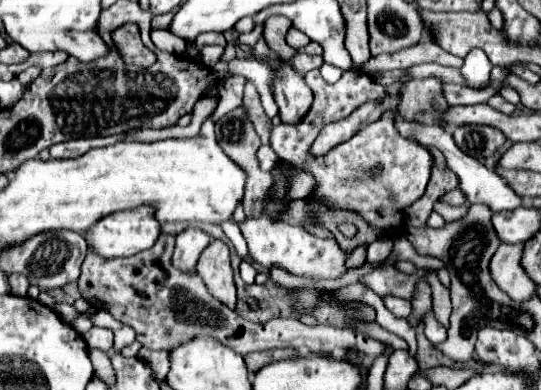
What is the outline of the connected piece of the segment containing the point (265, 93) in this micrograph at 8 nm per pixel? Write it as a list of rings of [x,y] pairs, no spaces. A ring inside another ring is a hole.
[[[242,56],[242,58],[234,58],[228,64],[228,70],[232,74],[240,74],[246,80],[250,80],[256,86],[256,92],[260,94],[262,106],[268,114],[268,118],[276,116],[276,102],[274,102],[274,94],[272,94],[272,84],[276,80],[276,74],[272,68],[268,68],[264,62],[258,62],[250,56]]]

